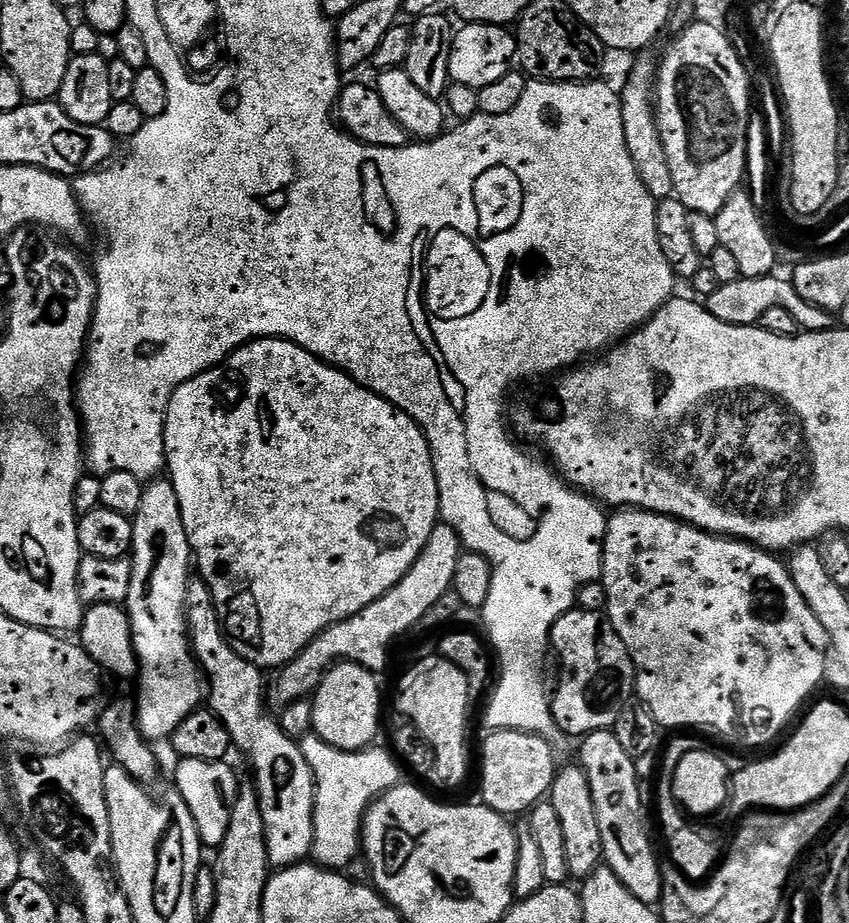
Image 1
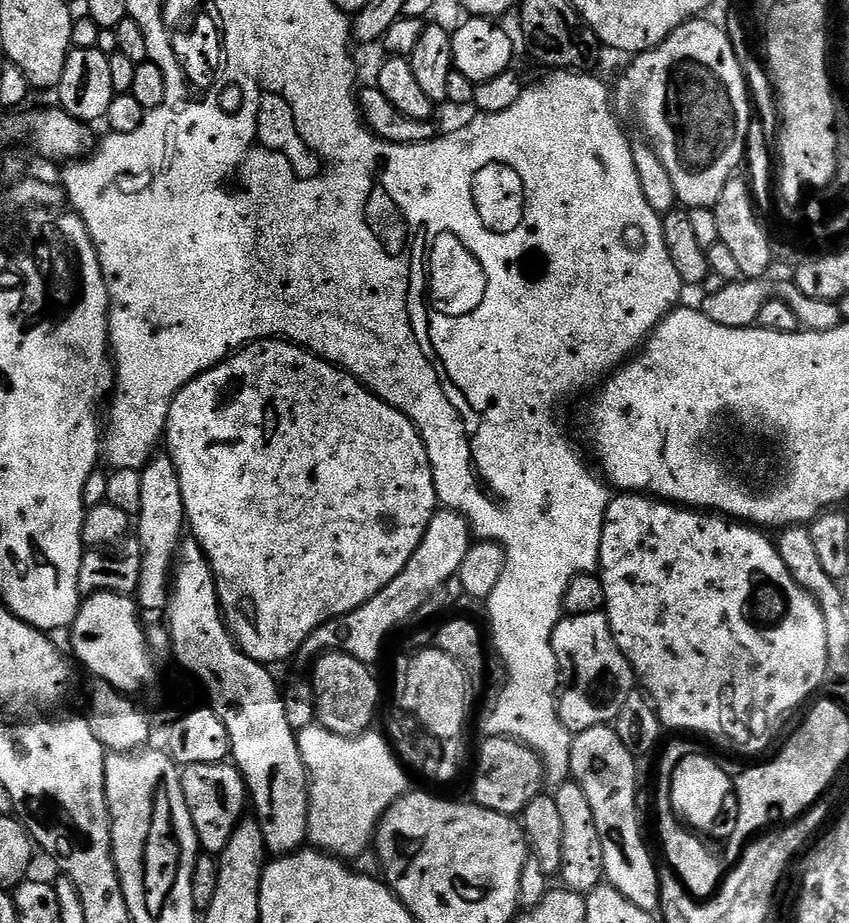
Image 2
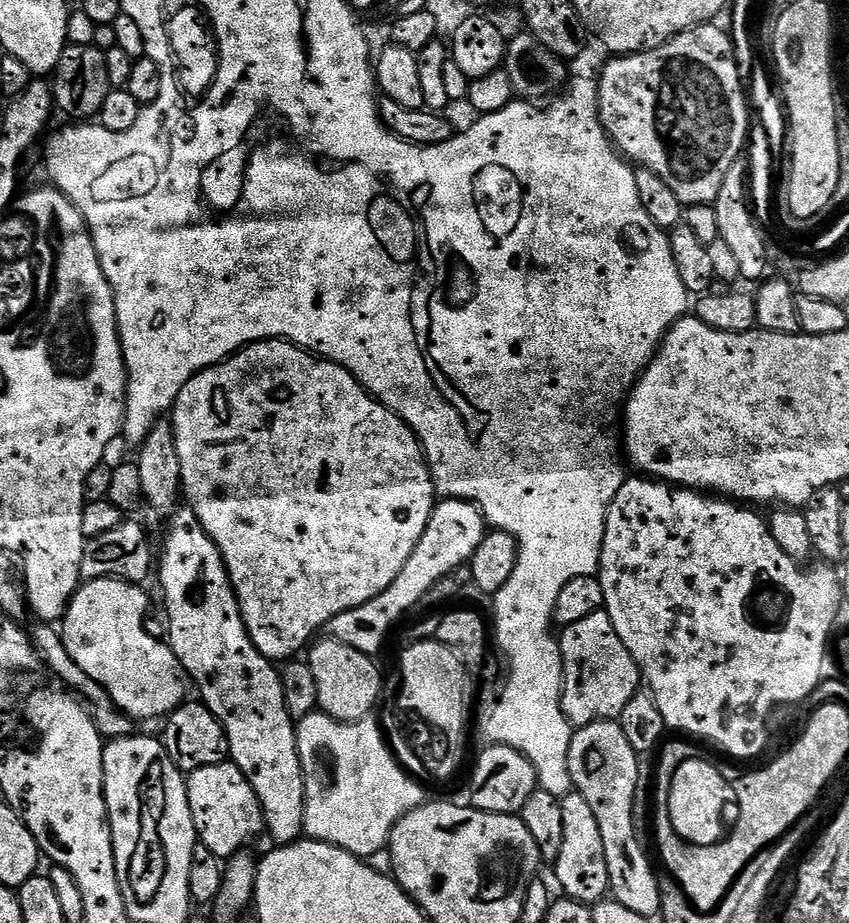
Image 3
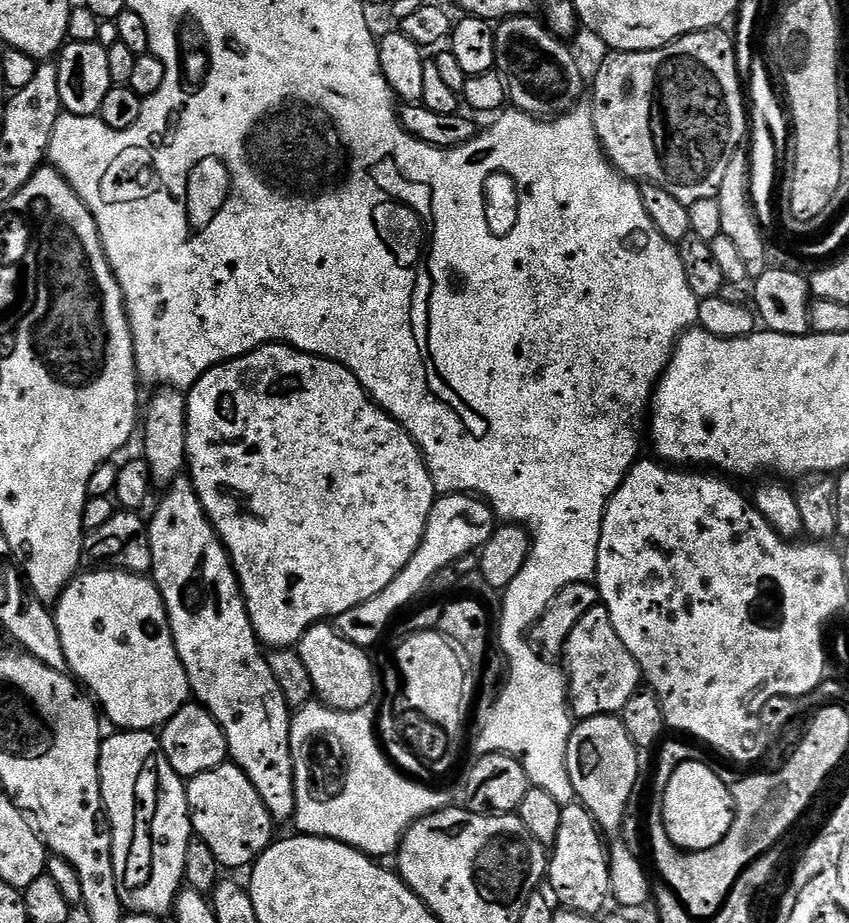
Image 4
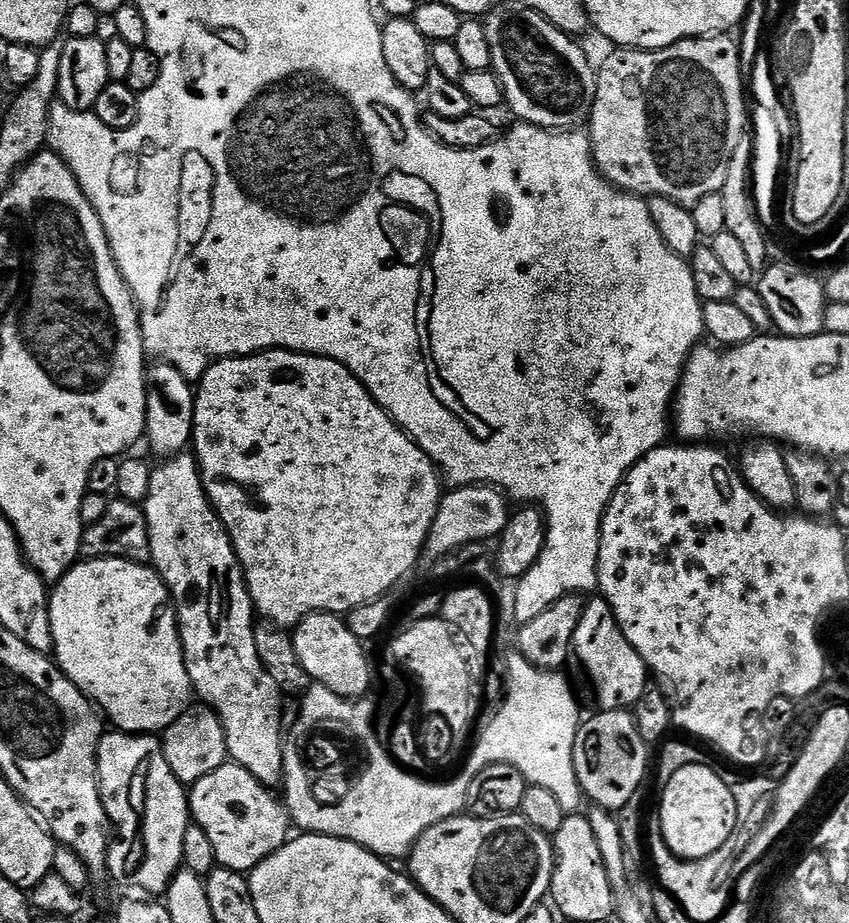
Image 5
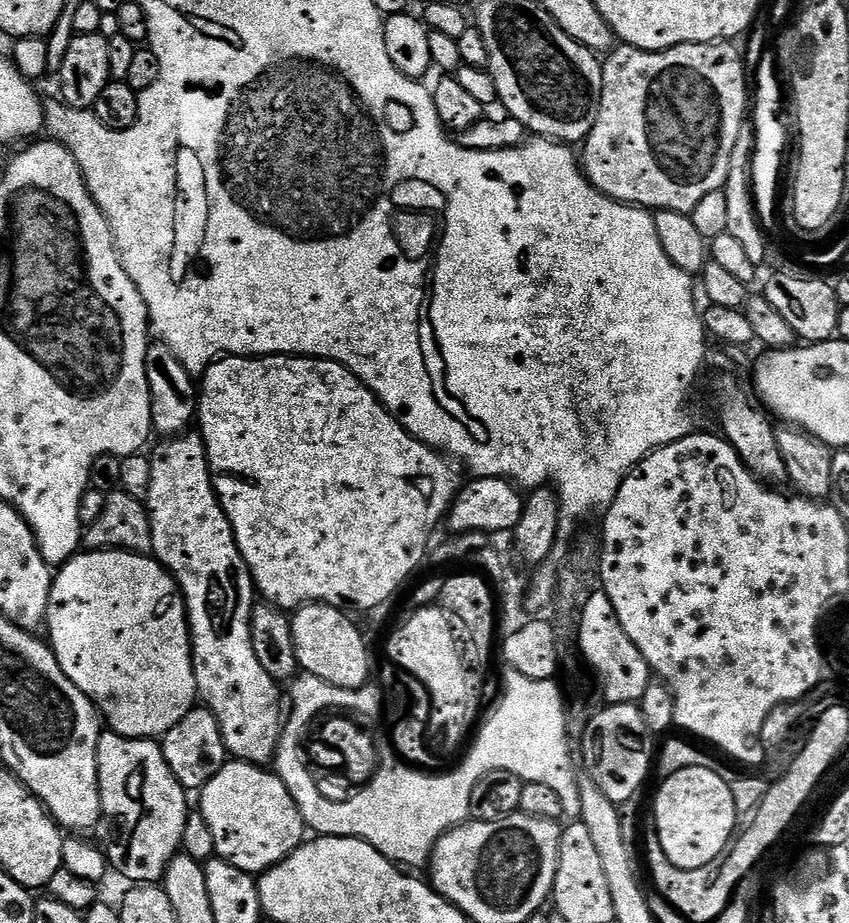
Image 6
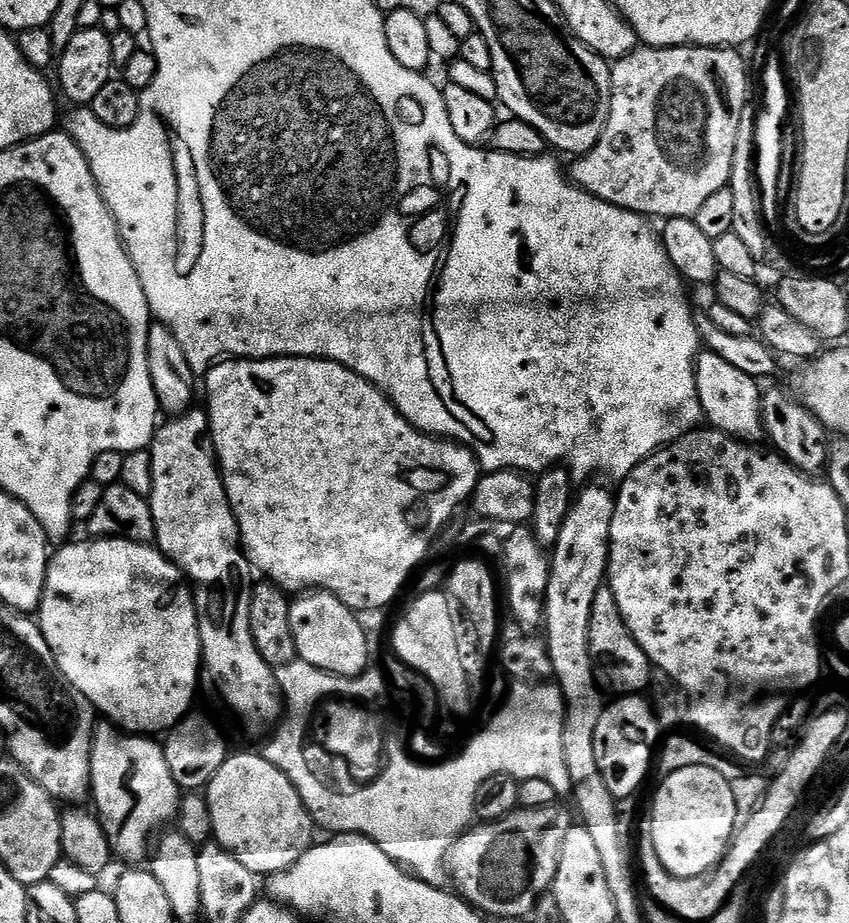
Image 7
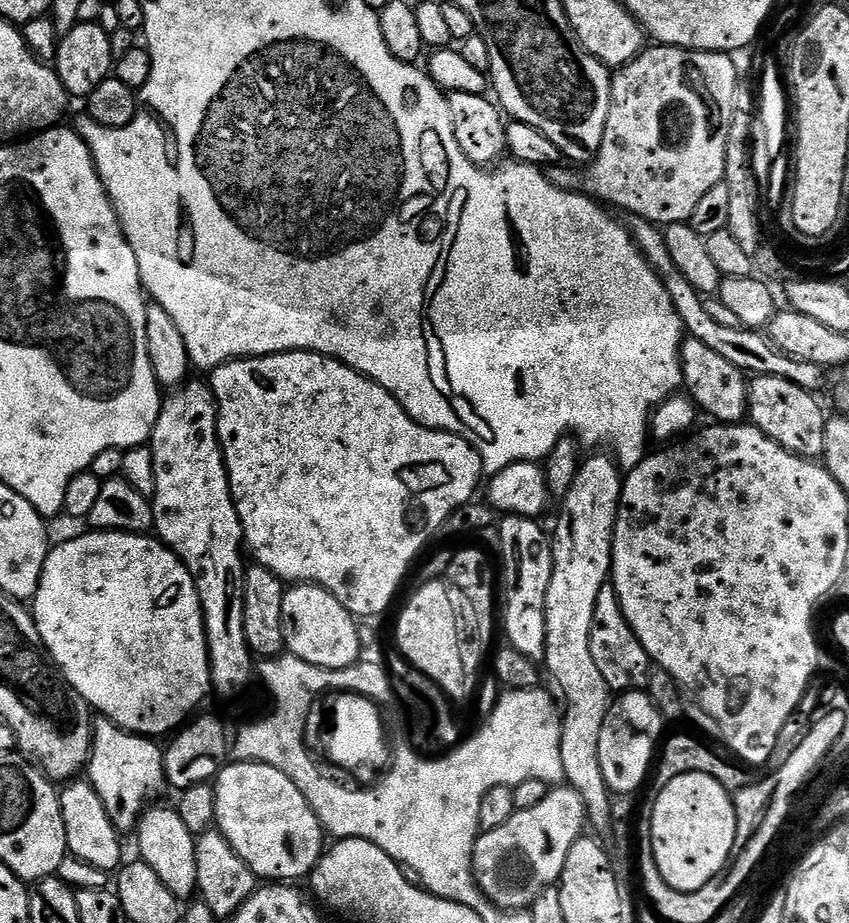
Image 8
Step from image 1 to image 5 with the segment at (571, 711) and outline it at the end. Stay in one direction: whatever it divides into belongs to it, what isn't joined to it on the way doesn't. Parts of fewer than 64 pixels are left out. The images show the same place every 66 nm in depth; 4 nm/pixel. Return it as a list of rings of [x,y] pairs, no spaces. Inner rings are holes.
[[[603,598],[589,599],[578,622],[577,632],[572,638],[574,656],[580,659],[588,680],[592,683],[592,696],[596,699],[596,708],[602,712],[631,710],[650,687],[650,673],[644,660],[630,646],[614,618],[614,610]]]

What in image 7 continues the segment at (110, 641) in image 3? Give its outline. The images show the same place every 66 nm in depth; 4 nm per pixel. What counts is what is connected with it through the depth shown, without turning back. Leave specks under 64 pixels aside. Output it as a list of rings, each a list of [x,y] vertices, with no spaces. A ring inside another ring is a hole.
[[[83,539],[77,544],[68,544],[65,548],[60,548],[57,552],[55,549],[51,553],[44,593],[38,609],[38,623],[42,634],[54,654],[60,672],[92,703],[101,717],[107,718],[113,725],[119,726],[128,734],[167,733],[193,711],[192,703],[196,700],[196,687],[201,687],[202,684],[200,631],[196,617],[196,601],[192,598],[191,587],[186,583],[184,573],[175,564],[171,564],[161,554],[160,549],[152,544],[139,544],[129,540]]]

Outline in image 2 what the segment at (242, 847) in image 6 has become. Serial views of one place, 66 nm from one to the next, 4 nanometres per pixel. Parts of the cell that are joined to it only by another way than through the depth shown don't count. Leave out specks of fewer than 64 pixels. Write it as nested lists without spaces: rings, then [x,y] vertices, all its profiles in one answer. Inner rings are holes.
[[[228,762],[189,764],[183,769],[180,781],[186,806],[190,810],[190,818],[194,822],[197,845],[208,854],[223,852],[226,842],[230,842],[240,821],[245,819],[244,807],[247,809],[250,804],[250,797],[247,788],[244,787],[244,776],[240,769]]]

